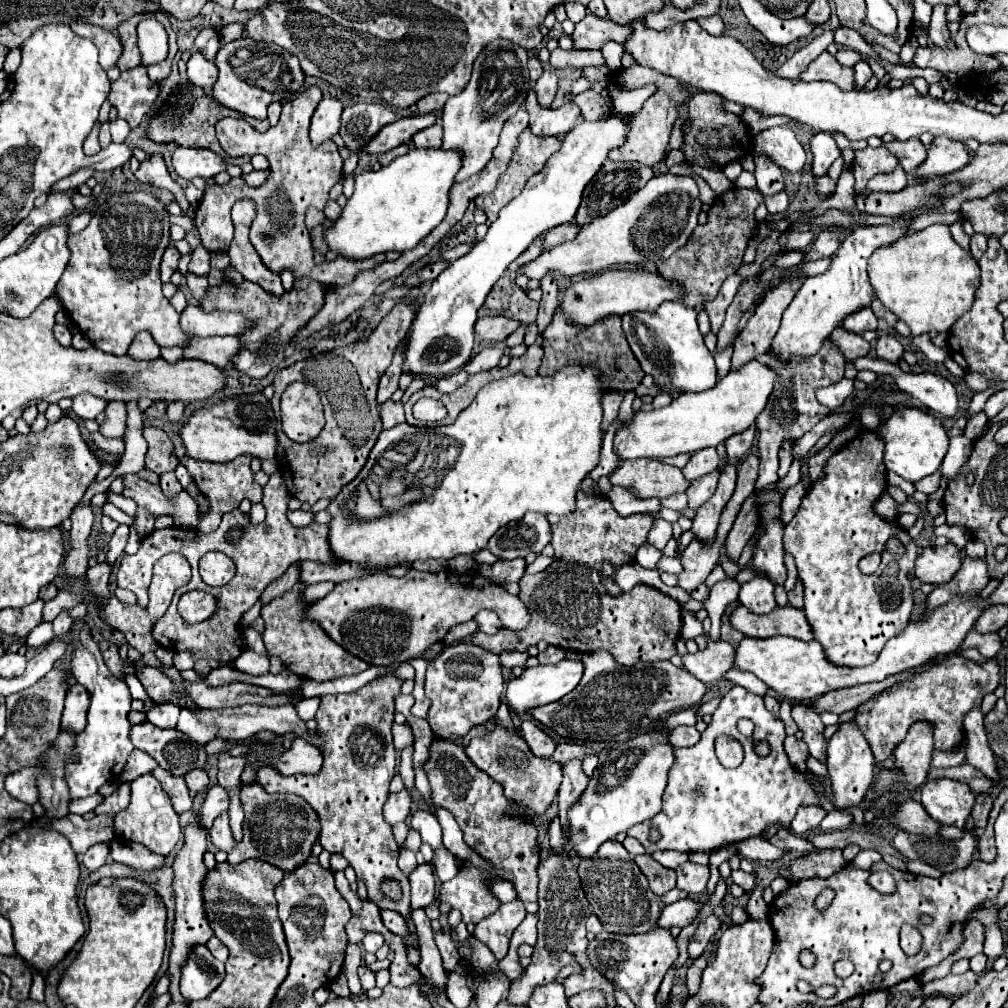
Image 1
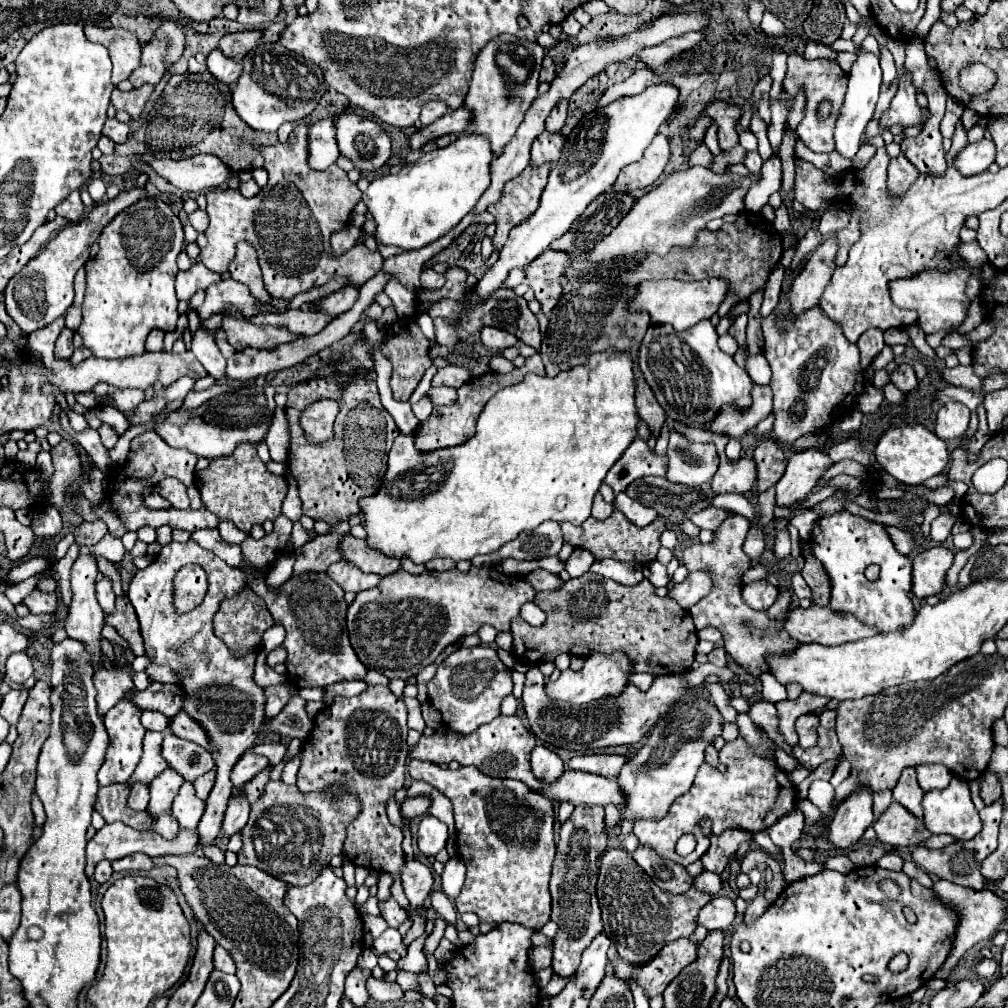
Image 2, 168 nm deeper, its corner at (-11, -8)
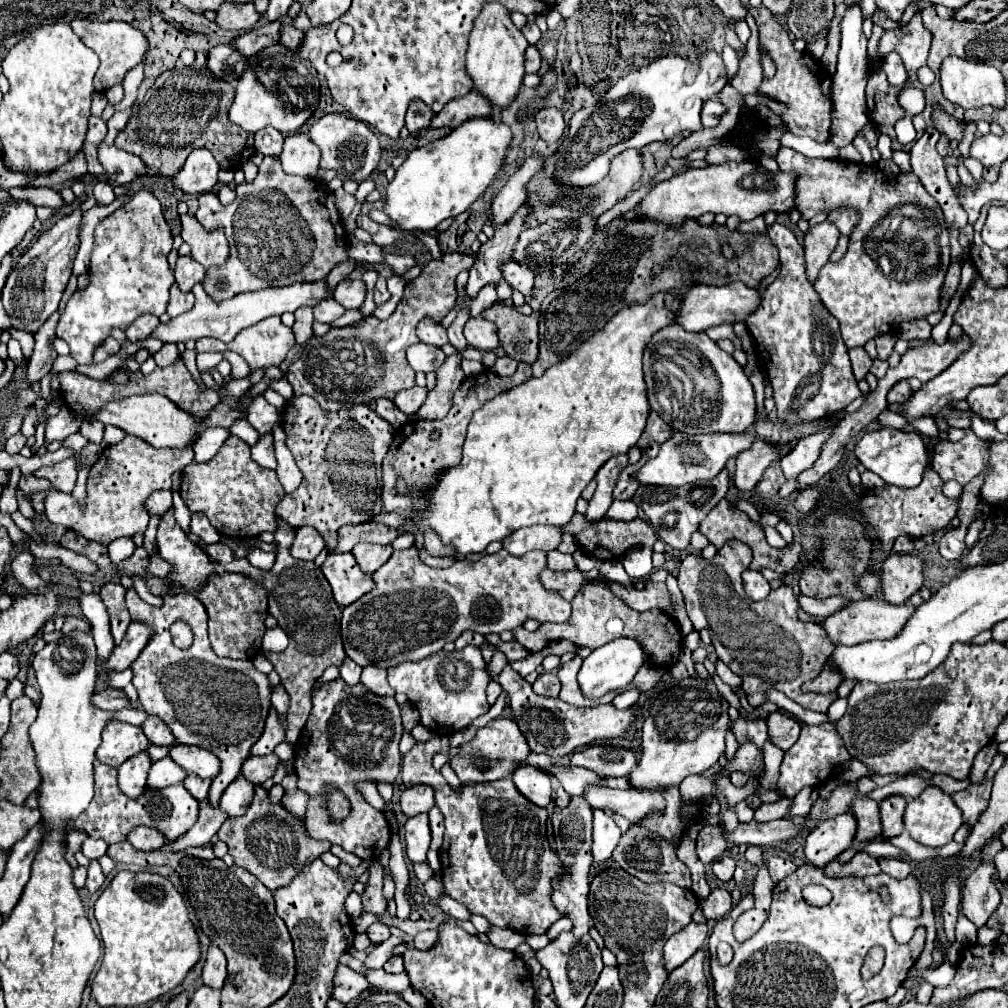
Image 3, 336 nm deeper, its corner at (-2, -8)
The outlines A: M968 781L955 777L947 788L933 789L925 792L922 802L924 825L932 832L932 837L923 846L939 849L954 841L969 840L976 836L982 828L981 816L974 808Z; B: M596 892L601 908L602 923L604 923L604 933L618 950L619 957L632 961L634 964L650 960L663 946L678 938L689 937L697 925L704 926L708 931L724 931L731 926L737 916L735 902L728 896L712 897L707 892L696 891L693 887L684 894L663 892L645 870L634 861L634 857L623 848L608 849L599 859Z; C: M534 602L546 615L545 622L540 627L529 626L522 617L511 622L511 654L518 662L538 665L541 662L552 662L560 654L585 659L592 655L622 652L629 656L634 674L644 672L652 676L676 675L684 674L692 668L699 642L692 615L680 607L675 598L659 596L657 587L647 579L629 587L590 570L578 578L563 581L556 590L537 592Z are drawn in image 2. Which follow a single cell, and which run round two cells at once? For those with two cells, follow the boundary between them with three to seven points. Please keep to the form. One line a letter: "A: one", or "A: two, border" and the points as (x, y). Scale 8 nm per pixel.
A: two, border (932, 835), (947, 833), (957, 840)
B: two, border (713, 897), (696, 913), (695, 921), (697, 924)
C: one

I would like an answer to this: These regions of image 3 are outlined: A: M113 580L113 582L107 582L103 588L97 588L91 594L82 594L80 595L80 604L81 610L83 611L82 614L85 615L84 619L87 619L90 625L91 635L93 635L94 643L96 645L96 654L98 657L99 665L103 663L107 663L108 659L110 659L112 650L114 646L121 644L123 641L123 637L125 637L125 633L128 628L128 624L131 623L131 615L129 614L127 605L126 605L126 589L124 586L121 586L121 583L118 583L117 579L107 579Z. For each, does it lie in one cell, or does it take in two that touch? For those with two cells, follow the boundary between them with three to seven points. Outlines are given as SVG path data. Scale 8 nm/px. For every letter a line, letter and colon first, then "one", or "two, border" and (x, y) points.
A: two, border (97, 590), (107, 612), (109, 631), (115, 645)

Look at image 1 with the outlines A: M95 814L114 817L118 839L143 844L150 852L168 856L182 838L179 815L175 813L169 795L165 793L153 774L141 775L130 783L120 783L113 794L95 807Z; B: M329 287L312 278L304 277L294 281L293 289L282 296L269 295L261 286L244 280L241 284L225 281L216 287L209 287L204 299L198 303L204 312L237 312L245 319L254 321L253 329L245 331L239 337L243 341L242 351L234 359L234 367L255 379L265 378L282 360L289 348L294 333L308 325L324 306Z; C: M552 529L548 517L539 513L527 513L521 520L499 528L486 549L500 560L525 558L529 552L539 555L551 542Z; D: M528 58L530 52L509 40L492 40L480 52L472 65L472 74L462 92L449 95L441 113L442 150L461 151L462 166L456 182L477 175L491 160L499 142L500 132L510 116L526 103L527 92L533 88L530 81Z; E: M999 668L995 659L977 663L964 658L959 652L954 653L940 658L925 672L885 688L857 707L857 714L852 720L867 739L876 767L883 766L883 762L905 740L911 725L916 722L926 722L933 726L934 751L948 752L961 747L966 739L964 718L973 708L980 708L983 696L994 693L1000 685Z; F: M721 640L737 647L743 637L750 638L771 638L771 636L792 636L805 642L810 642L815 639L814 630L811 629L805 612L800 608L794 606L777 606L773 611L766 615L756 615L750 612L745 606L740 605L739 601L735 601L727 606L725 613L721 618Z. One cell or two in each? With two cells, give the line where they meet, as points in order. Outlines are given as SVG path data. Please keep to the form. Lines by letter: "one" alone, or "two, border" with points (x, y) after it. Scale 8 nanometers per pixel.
A: two, border (130, 783), (128, 804), (113, 816)
B: one
C: one
D: one
E: one
F: two, border (739, 604), (729, 616), (729, 622), (744, 636)

